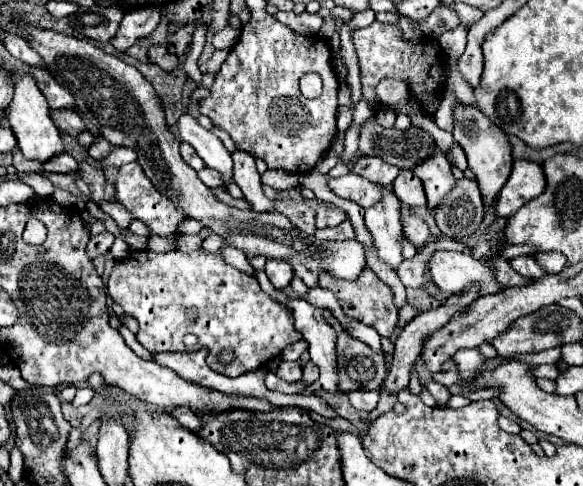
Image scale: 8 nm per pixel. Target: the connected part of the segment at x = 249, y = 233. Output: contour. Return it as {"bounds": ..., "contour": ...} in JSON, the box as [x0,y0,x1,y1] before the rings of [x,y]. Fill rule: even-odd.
{"bounds":[26,25,366,287],"contour":[[[28,25],[26,41],[46,61],[52,77],[72,93],[82,119],[96,125],[102,137],[110,143],[142,151],[140,165],[152,179],[156,189],[170,197],[186,217],[202,221],[204,227],[210,227],[210,231],[224,237],[228,245],[242,249],[248,259],[254,259],[258,255],[266,259],[284,259],[310,287],[318,285],[320,273],[332,273],[338,279],[350,279],[350,269],[366,267],[366,249],[356,239],[322,241],[314,235],[304,235],[304,231],[296,229],[278,211],[256,213],[220,203],[212,195],[212,191],[204,187],[196,171],[182,161],[178,143],[174,143],[174,139],[170,139],[168,135],[162,101],[136,67],[104,53],[86,39],[74,39],[56,31],[34,29]],[[344,269],[348,269],[348,273],[344,273]]]}

